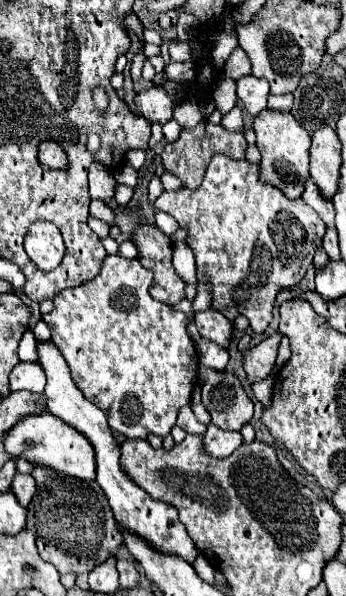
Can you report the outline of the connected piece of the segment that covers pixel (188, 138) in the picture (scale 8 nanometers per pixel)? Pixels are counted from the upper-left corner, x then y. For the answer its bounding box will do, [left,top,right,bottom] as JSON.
[161,121,247,189]

